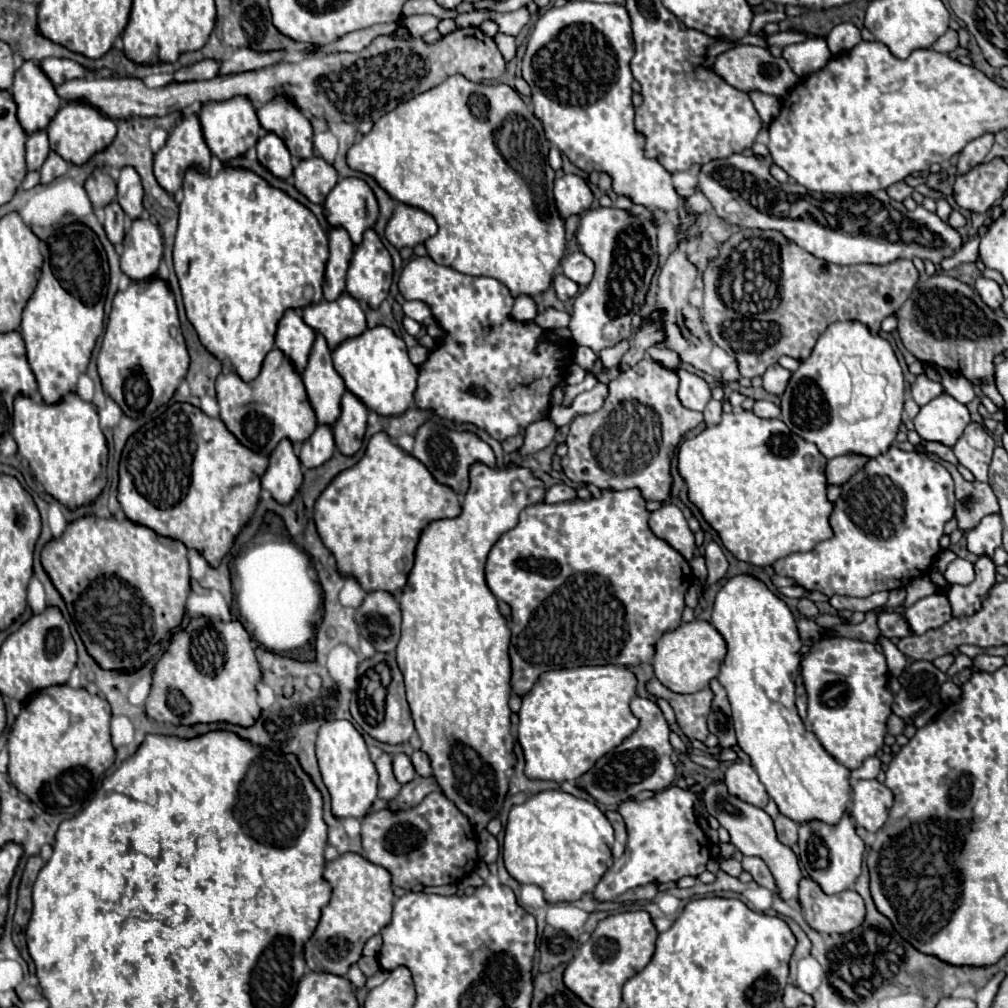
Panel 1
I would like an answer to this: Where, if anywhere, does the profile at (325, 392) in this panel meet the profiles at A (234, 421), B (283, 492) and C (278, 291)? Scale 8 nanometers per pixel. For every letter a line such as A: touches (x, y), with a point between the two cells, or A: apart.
A: touches (309, 398)
B: apart
C: apart

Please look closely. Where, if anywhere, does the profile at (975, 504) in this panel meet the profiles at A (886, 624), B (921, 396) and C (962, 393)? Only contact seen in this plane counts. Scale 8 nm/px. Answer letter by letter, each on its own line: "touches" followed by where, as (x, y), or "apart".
A: apart
B: apart
C: apart

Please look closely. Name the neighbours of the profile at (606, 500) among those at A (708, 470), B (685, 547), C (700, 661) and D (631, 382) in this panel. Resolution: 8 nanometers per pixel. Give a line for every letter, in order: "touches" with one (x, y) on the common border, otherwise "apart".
A: apart
B: touches (664, 539)
C: touches (661, 636)
D: touches (627, 488)

